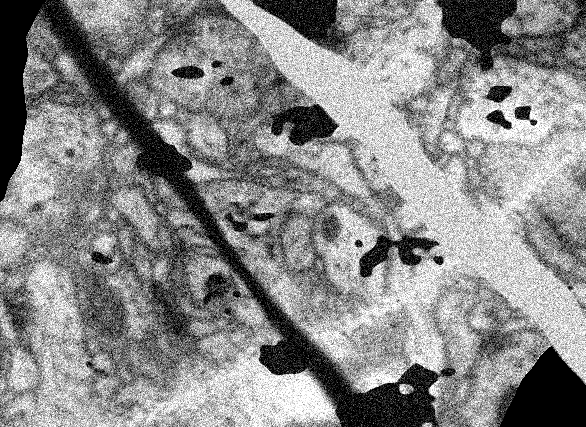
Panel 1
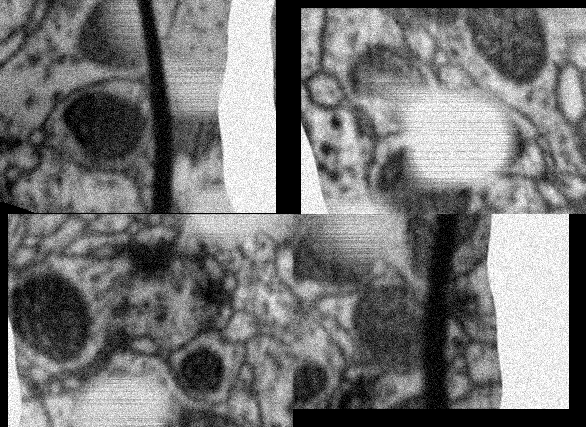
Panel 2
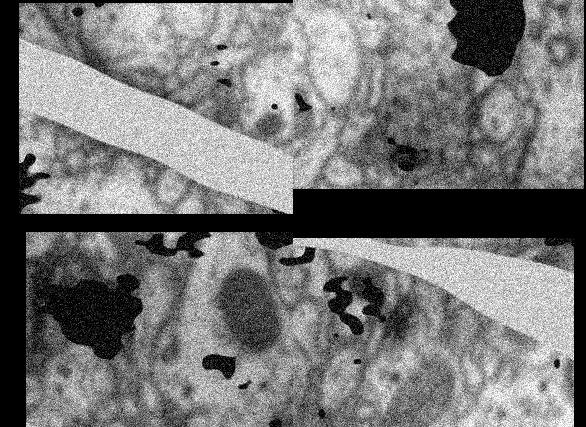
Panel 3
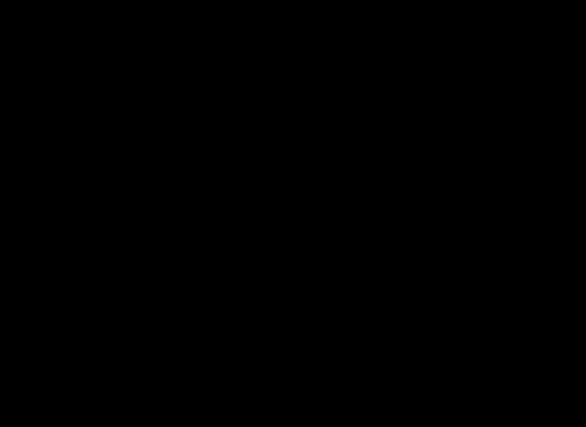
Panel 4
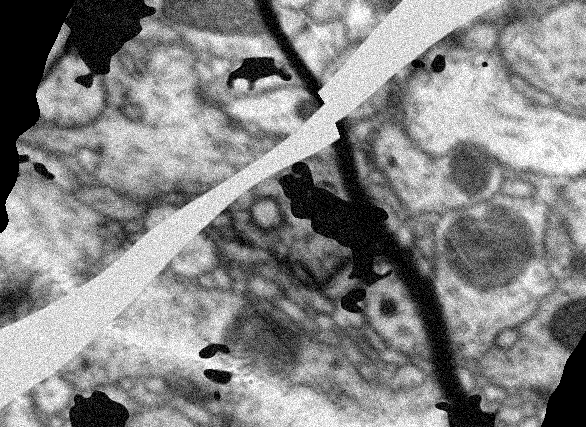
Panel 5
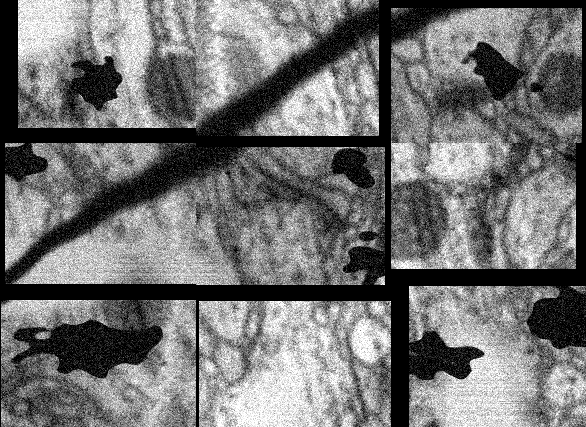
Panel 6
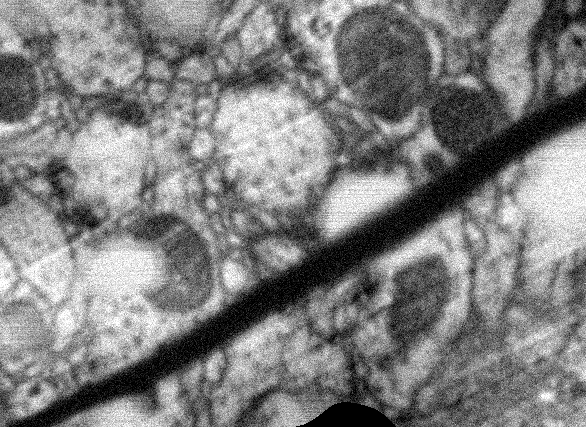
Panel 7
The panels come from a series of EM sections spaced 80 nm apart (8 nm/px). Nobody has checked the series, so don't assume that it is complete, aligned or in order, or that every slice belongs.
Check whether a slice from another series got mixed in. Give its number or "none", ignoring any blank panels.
2

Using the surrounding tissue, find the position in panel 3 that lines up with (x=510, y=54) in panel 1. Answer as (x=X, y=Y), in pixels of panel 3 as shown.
(x=83, y=49)

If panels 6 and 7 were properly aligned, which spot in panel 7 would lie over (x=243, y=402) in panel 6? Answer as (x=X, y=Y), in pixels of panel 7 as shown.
(x=319, y=352)

